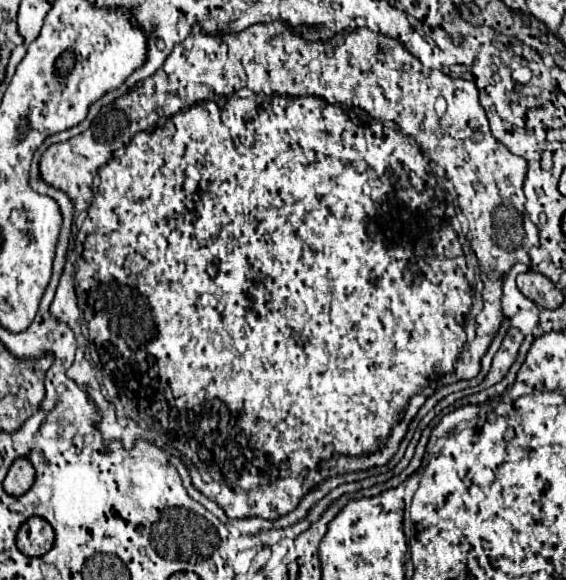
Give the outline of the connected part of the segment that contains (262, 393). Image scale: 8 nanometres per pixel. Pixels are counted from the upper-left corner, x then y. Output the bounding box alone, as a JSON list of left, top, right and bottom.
[39,23,539,521]

